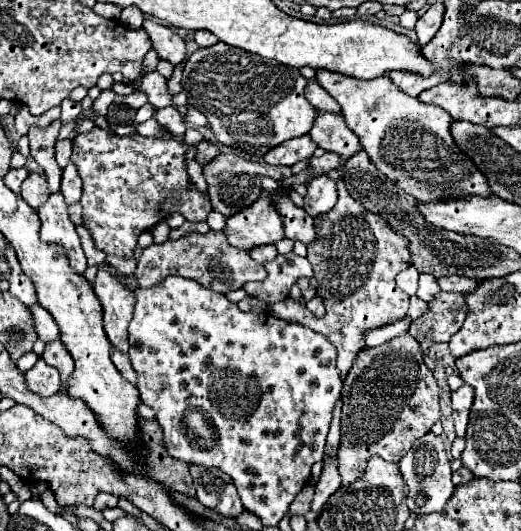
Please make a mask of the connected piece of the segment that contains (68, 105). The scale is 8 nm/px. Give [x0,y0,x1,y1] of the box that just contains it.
[61,98,81,124]

